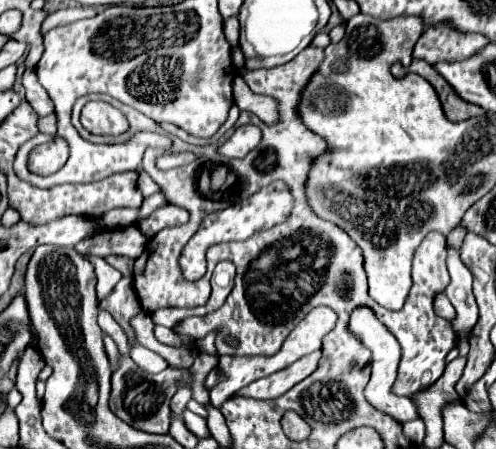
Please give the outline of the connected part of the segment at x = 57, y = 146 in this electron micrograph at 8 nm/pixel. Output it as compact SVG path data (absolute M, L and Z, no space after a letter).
M56 138L48 144L42 144L30 154L30 168L32 172L50 174L50 172L56 172L60 166L64 166L66 158L68 158L68 144Z

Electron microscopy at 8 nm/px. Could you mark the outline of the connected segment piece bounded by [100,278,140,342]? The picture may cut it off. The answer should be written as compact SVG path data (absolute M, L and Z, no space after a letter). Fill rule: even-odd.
M122 278L114 288L114 292L100 302L100 306L106 308L118 320L118 324L124 328L130 342L134 342L134 330L130 326L130 318L136 316L140 308L138 308L138 296L132 278Z

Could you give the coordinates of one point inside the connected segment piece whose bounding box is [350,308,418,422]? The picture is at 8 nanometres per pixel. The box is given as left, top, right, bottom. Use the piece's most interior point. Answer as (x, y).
(385, 349)

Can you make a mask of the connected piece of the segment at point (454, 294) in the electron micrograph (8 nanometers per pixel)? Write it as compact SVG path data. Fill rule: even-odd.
M448 248L448 272L450 272L450 284L446 286L444 294L450 298L456 311L452 328L458 336L463 336L477 322L478 305L472 294L472 272L466 268L466 264L452 248Z

